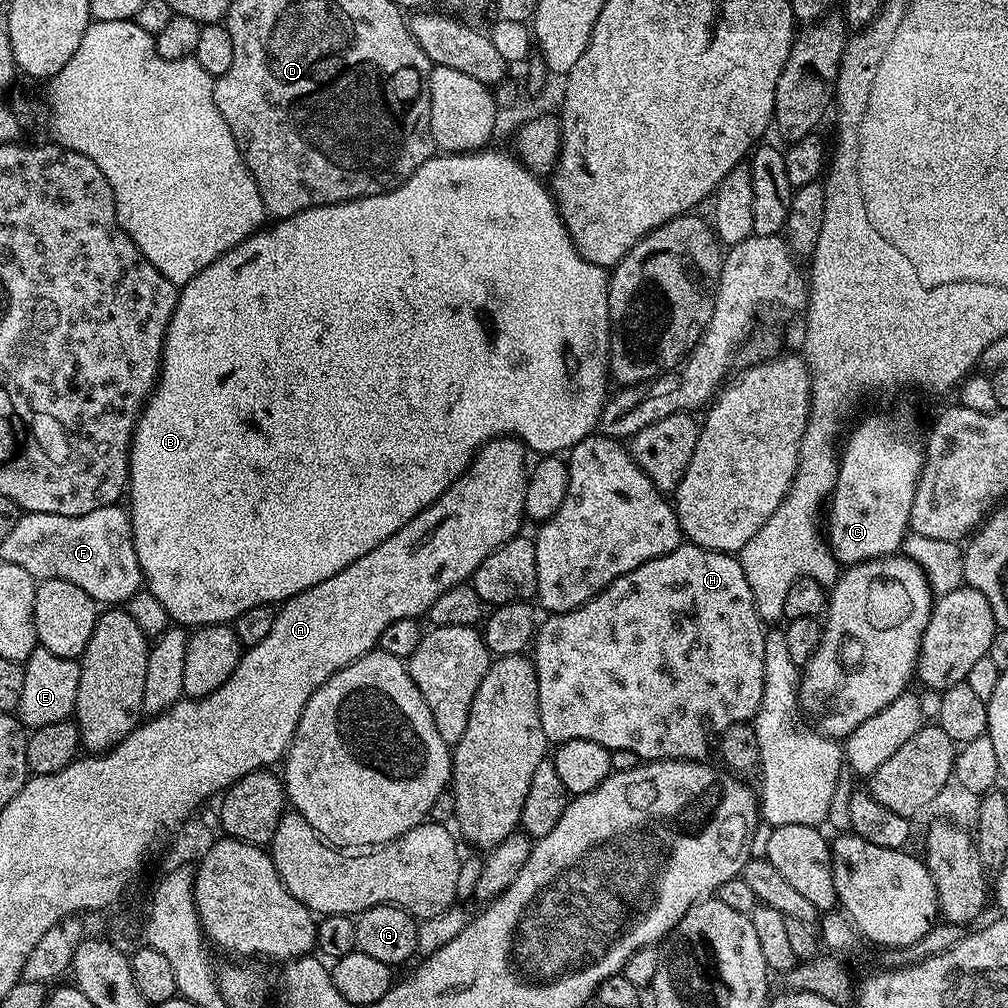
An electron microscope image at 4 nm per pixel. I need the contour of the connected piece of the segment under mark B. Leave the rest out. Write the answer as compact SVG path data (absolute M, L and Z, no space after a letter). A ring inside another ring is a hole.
M488 146L475 152L433 154L393 192L374 194L361 200L343 200L340 204L323 204L320 208L307 208L293 216L277 219L273 223L276 224L273 228L265 227L253 236L246 237L241 244L234 246L214 262L210 262L210 266L206 266L189 284L179 289L176 308L168 320L168 329L164 332L164 347L160 354L160 375L132 434L126 489L127 499L132 499L132 504L130 503L132 537L134 550L138 554L138 562L144 575L144 584L147 591L152 592L154 598L158 598L158 602L162 602L162 606L168 611L169 621L180 626L228 624L234 622L238 614L242 614L242 610L250 610L250 606L263 604L276 606L292 596L302 594L302 590L310 590L310 586L318 586L318 582L326 582L326 578L358 562L362 554L370 554L374 546L386 542L390 534L402 530L402 526L406 526L410 518L414 518L431 506L467 470L476 453L489 440L497 440L500 436L515 436L525 449L532 451L533 448L534 451L540 452L536 454L564 454L597 431L604 402L610 395L608 343L612 324L606 319L605 273L600 273L603 271L598 270L597 265L588 264L586 258L578 254L566 230L564 219L560 217L560 207L556 204L556 197L552 195L549 185L531 172L511 151L499 152L492 147Z

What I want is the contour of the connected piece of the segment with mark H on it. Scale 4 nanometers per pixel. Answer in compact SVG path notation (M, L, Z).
M691 542L681 543L670 554L646 562L632 572L619 576L608 588L603 588L593 600L587 600L569 612L557 612L541 623L534 637L534 663L538 678L538 714L542 718L542 730L553 745L559 746L574 738L586 738L598 742L609 750L634 750L641 761L698 760L703 761L708 751L713 751L714 741L730 726L751 721L762 702L762 686L766 678L764 633L765 621L760 619L754 606L754 594L750 594L750 582L742 570L739 559L726 552L711 552Z

